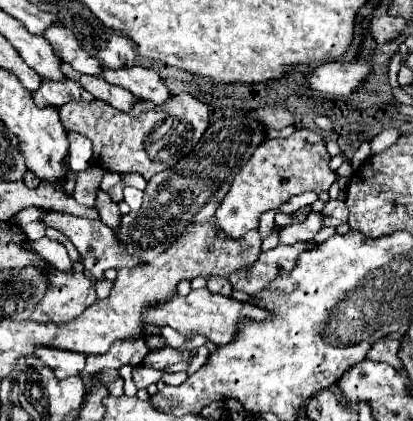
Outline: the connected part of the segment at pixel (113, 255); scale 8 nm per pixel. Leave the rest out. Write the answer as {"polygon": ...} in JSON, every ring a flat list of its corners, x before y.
{"polygon":[[42,209,42,217,40,217,42,223,46,223,46,227,52,227,56,231,60,231,62,235,66,235,74,247,78,249,78,253,82,255,82,263,84,263,84,269,88,269,94,279,102,279,104,277,104,271,110,269,110,267,118,267,118,263,124,263,124,267,136,267,140,265,142,261,138,261,138,257,132,257,128,255,122,245,118,243,118,237,116,233,106,227,104,223,100,221,92,221,92,219,82,219,82,217,74,217,70,213,62,213,62,211,48,211,48,209]]}

